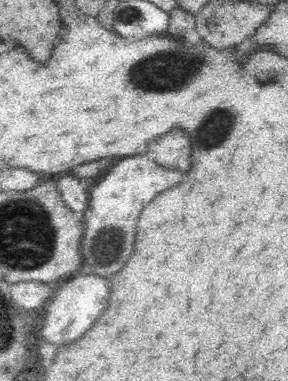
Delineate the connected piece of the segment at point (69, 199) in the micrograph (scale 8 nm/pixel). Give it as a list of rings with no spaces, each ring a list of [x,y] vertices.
[[[67,172],[56,175],[55,181],[57,181],[57,193],[64,200],[66,207],[82,221],[89,205],[89,193],[92,187],[88,178],[72,176]]]

